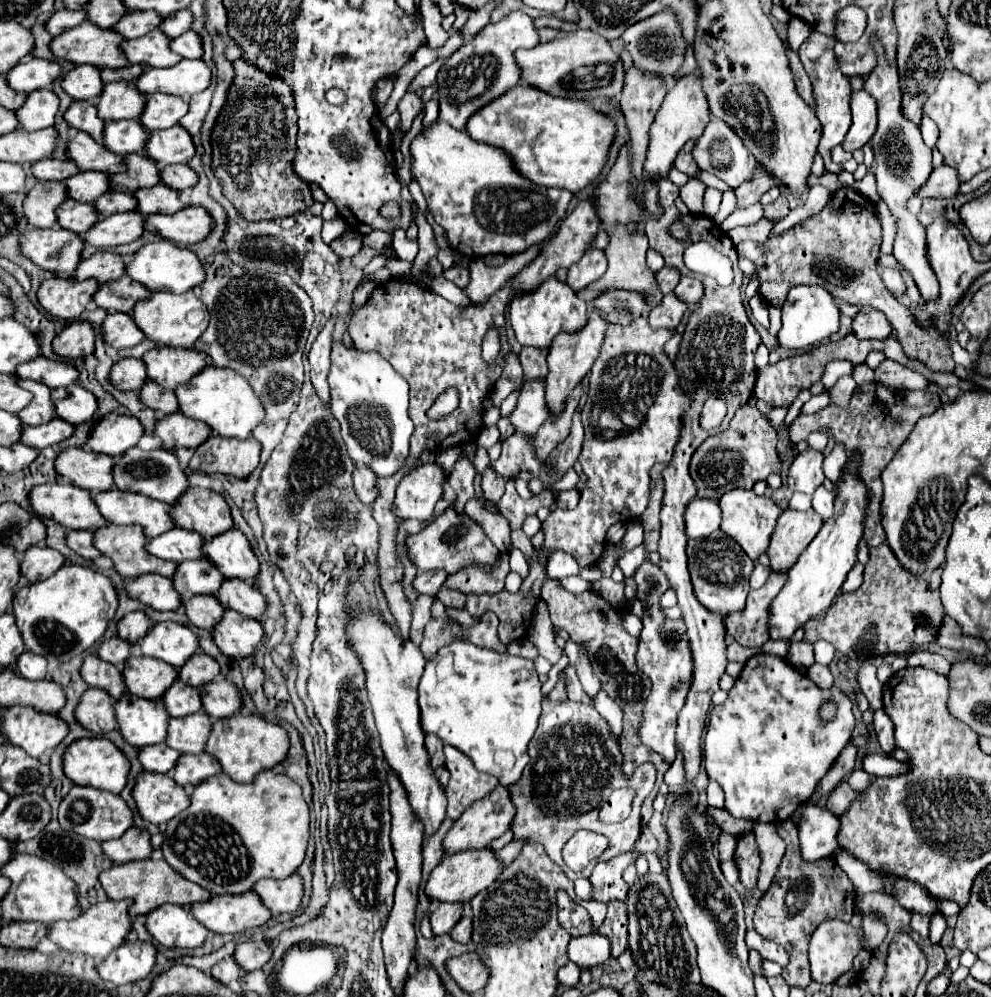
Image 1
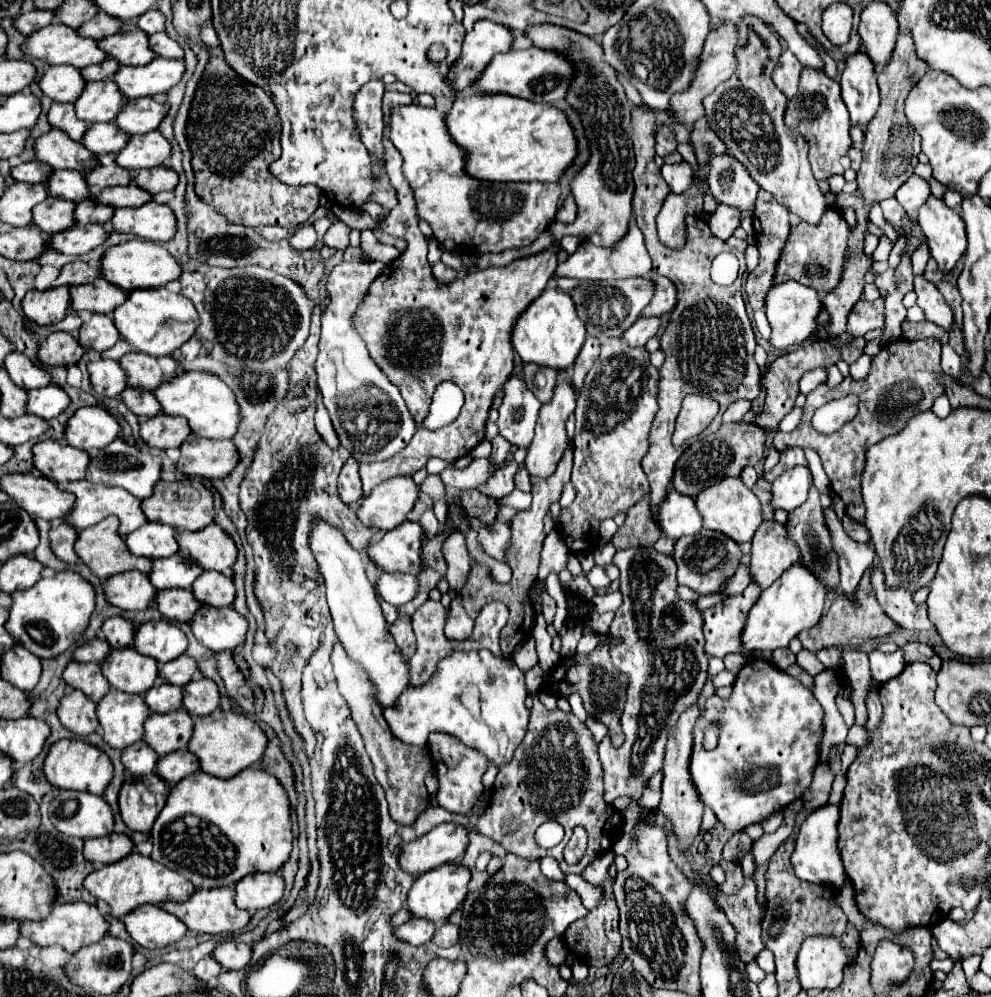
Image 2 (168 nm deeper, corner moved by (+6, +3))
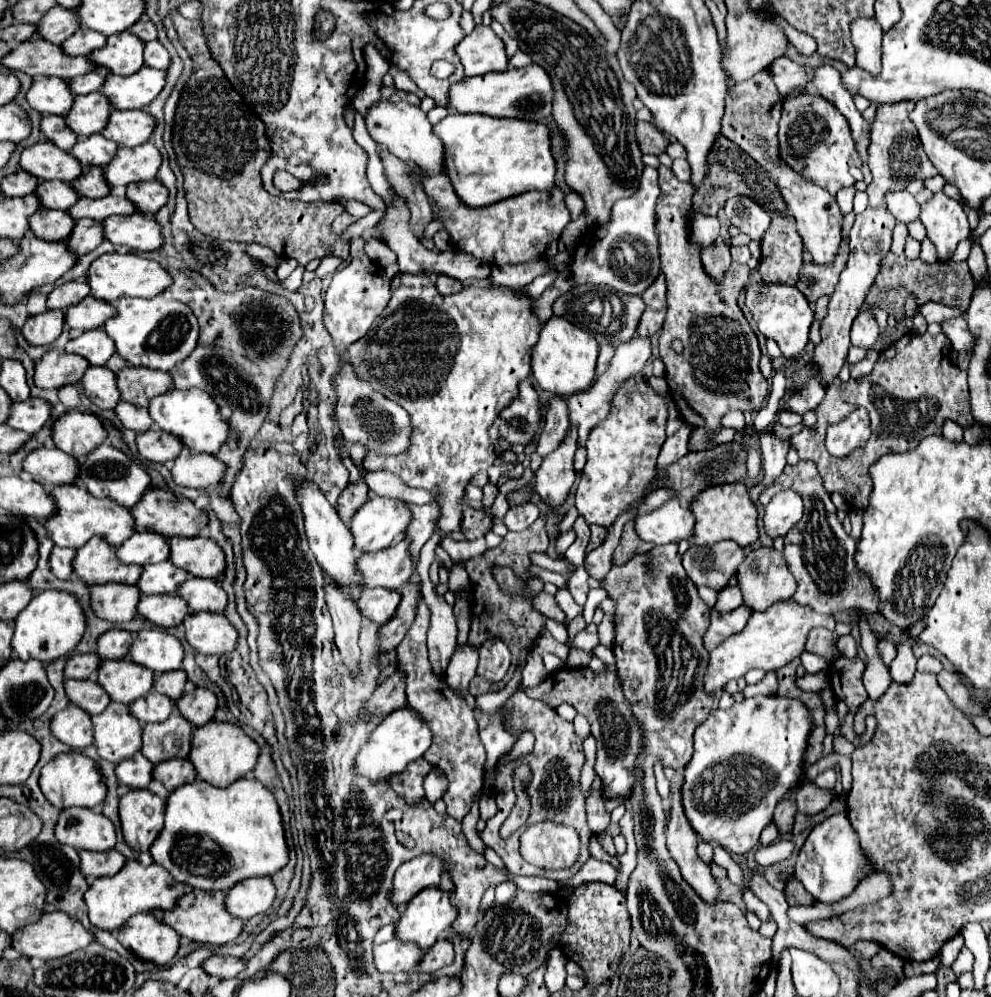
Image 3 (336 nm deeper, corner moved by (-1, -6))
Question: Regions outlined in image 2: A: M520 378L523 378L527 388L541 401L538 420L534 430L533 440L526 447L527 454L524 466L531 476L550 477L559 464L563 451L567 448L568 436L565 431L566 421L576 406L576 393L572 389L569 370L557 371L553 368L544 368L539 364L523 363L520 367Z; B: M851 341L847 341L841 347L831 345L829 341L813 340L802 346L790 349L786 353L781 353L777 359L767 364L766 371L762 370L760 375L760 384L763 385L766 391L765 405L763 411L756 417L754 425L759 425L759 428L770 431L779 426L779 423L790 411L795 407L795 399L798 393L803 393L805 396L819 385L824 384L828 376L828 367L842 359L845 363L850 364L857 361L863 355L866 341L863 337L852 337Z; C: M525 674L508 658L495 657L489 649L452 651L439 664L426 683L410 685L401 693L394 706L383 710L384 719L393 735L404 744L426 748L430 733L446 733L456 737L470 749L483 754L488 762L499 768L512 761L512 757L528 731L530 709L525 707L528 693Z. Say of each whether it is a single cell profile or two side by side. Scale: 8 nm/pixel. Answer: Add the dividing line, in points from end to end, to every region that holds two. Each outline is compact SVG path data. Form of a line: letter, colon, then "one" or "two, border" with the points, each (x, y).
A: two, border (557, 371), (550, 399), (542, 404)
B: two, border (827, 368), (816, 367), (807, 370), (798, 381), (800, 391)
C: one

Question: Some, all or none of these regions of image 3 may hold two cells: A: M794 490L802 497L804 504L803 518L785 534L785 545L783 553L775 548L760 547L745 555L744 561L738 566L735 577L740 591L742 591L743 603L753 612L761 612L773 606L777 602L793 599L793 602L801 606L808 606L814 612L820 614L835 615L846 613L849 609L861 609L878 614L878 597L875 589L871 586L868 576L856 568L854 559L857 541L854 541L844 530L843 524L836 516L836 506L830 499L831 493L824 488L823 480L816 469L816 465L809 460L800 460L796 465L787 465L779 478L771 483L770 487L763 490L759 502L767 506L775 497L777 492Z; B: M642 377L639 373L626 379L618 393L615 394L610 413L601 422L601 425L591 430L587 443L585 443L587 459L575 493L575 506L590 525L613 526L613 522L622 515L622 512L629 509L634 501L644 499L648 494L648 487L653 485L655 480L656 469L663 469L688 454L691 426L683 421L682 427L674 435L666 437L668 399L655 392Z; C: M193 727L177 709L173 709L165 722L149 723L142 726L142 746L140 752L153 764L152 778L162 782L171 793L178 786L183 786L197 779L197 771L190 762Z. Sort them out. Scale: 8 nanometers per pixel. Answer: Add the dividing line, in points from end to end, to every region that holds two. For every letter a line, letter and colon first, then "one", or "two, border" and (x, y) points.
A: two, border (783, 553), (782, 557), (796, 585), (791, 595), (792, 597)
B: two, border (667, 437), (663, 441), (656, 458), (657, 468)
C: two, border (187, 757), (171, 757), (153, 765)

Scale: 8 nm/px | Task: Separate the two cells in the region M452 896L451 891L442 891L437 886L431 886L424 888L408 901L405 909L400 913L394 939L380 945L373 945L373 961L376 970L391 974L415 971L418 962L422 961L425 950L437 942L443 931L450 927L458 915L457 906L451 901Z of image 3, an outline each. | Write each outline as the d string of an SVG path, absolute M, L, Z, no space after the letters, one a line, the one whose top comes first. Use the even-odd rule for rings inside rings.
M437 886L424 888L418 892L401 911L394 937L400 942L413 942L424 952L431 948L458 915L457 906L451 901L452 896L451 891L442 891Z
M394 937L389 942L373 945L374 967L378 972L391 974L415 971L423 953L413 942L400 942Z

